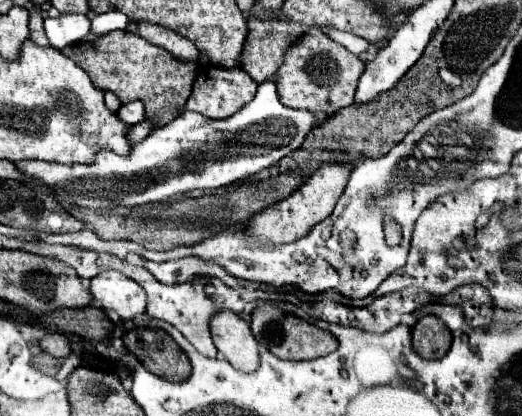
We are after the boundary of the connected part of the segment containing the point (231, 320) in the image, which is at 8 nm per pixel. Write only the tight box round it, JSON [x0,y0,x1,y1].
[210,310,258,372]

